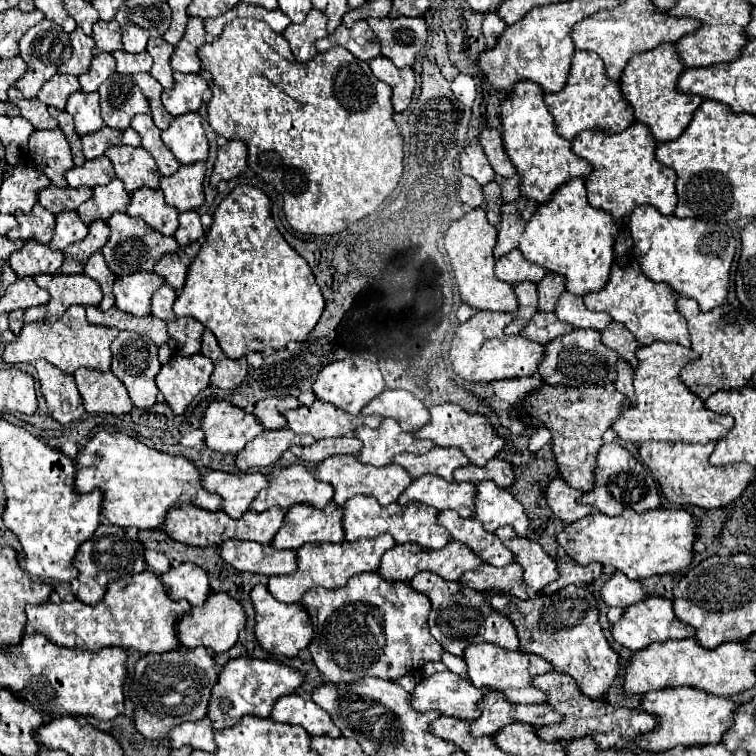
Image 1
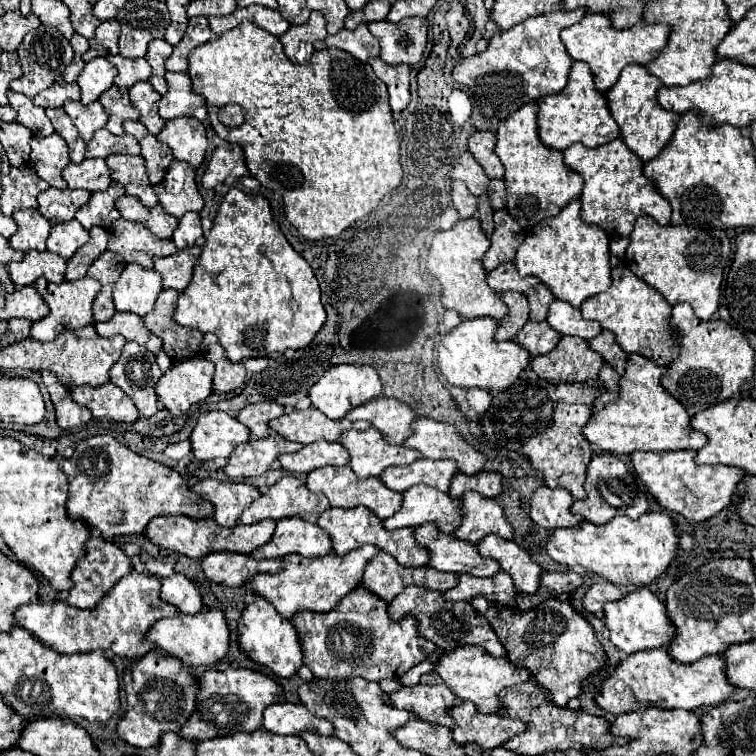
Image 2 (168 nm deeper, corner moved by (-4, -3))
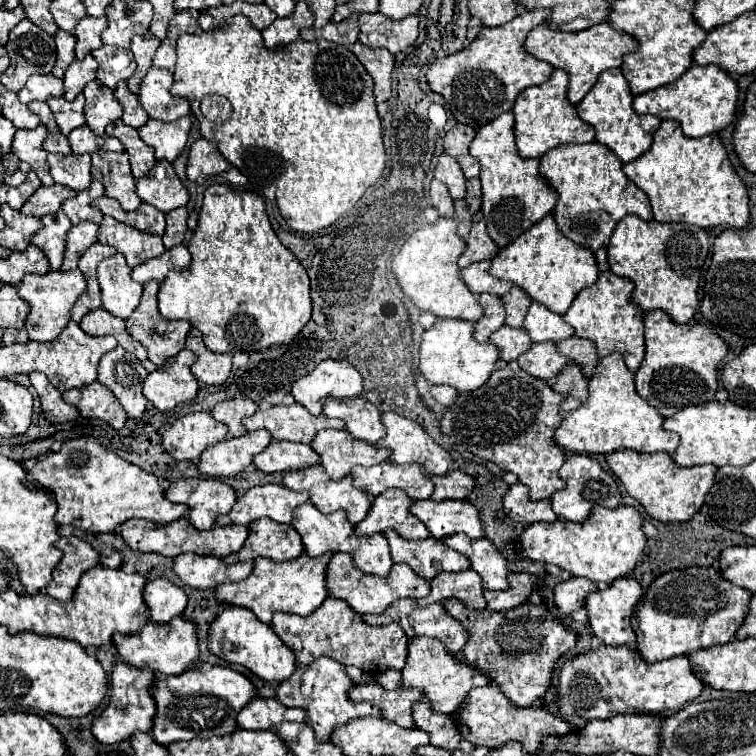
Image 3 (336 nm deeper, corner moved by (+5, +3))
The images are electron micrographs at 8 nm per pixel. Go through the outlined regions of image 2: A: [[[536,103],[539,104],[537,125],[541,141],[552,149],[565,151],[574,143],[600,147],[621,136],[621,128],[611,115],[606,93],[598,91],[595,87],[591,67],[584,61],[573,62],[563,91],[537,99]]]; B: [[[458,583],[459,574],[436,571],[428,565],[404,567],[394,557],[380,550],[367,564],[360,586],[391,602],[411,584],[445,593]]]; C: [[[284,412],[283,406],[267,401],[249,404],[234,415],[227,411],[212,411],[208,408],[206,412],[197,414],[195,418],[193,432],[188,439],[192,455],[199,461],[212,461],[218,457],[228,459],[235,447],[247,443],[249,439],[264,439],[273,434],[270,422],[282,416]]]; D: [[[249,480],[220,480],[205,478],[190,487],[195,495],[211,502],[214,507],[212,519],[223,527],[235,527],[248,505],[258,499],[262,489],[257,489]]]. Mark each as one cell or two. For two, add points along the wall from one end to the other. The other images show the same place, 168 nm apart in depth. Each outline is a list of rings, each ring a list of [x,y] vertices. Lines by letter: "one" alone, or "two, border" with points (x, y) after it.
A: one
B: one
C: two, border (236, 414), (235, 416), (250, 431), (252, 437)
D: one

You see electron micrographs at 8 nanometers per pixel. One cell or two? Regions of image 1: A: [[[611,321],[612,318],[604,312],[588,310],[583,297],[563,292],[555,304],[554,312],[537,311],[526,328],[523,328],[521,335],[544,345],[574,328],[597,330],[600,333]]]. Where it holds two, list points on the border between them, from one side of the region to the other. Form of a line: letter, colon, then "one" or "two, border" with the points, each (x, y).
A: two, border (554, 312), (556, 317), (565, 323), (570, 323), (574, 327)

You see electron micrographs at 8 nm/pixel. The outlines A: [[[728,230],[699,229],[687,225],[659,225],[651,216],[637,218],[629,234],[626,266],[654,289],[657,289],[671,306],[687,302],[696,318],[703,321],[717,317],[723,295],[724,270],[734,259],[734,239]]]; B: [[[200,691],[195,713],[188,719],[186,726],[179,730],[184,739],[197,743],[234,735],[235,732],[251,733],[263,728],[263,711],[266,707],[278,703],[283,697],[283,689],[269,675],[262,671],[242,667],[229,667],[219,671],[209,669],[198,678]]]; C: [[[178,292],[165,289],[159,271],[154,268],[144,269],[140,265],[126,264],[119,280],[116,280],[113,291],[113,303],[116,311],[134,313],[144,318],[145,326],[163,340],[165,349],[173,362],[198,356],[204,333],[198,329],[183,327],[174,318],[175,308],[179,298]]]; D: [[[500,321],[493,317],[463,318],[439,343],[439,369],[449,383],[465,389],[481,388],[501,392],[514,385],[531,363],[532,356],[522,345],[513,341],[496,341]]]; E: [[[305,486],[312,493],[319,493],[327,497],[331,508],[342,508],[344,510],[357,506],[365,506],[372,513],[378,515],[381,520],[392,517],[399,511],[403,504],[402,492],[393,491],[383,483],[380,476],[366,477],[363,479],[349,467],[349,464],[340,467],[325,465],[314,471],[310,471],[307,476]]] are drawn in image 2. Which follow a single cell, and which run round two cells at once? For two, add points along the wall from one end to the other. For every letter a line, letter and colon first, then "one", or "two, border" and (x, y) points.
A: one
B: one
C: two, border (163, 287), (156, 296), (152, 308), (144, 318)
D: one
E: one

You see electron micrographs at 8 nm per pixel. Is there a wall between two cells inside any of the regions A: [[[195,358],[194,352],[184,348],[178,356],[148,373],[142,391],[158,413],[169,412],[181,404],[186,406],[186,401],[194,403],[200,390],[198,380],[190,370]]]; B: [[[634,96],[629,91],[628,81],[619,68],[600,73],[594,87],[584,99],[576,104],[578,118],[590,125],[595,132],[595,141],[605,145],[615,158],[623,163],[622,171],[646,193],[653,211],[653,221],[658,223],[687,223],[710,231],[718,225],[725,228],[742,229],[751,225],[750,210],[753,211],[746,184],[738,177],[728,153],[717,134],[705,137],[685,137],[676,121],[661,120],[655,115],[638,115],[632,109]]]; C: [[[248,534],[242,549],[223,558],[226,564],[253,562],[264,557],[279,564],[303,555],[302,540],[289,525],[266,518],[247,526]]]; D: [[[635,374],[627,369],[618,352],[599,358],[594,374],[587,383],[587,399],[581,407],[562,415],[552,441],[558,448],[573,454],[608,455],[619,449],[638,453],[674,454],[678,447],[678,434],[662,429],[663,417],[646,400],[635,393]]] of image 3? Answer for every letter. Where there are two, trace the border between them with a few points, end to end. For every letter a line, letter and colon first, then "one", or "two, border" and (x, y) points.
A: one
B: two, border (661, 120), (653, 133), (652, 142), (646, 152), (623, 164)
C: one
D: one

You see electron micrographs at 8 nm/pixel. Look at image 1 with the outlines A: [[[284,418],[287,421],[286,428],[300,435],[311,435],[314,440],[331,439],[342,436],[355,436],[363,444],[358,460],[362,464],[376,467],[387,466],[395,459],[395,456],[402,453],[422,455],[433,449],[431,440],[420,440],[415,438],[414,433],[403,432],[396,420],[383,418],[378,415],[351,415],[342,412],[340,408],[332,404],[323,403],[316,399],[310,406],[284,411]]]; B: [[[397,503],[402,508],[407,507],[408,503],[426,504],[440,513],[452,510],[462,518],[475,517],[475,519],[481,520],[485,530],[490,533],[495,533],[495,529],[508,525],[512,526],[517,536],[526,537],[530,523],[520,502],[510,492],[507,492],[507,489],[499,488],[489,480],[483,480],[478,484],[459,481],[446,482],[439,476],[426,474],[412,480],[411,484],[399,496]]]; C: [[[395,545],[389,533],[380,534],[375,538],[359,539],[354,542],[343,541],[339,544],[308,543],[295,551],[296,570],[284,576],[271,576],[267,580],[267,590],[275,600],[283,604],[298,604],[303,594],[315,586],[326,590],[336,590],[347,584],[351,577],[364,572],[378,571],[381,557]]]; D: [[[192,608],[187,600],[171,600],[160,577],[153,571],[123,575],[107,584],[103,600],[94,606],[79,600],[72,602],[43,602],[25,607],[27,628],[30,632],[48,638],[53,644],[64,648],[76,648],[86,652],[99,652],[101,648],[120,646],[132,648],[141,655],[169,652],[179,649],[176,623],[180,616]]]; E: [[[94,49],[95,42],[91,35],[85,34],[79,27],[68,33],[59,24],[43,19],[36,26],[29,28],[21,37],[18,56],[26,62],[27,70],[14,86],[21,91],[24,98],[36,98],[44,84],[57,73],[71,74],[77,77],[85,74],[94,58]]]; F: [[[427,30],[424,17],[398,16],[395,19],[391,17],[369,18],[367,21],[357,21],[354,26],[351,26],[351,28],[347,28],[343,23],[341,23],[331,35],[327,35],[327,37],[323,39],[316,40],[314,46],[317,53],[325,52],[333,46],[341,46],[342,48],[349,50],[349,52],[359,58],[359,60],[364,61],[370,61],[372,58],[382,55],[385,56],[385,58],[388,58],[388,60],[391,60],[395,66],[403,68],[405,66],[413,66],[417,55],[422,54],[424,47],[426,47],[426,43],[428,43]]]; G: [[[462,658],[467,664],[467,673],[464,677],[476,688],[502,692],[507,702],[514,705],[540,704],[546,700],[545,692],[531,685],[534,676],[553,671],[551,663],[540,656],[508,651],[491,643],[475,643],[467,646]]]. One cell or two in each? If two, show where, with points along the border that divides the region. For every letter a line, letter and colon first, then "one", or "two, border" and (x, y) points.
A: two, border (383, 418), (377, 427), (372, 428), (361, 424), (354, 431), (354, 434)
B: two, border (475, 484), (473, 500), (473, 516)
C: one
D: one
E: two, border (69, 33), (71, 52), (69, 57), (57, 68), (58, 72)
F: two, border (366, 21), (380, 44), (380, 54)
G: one

